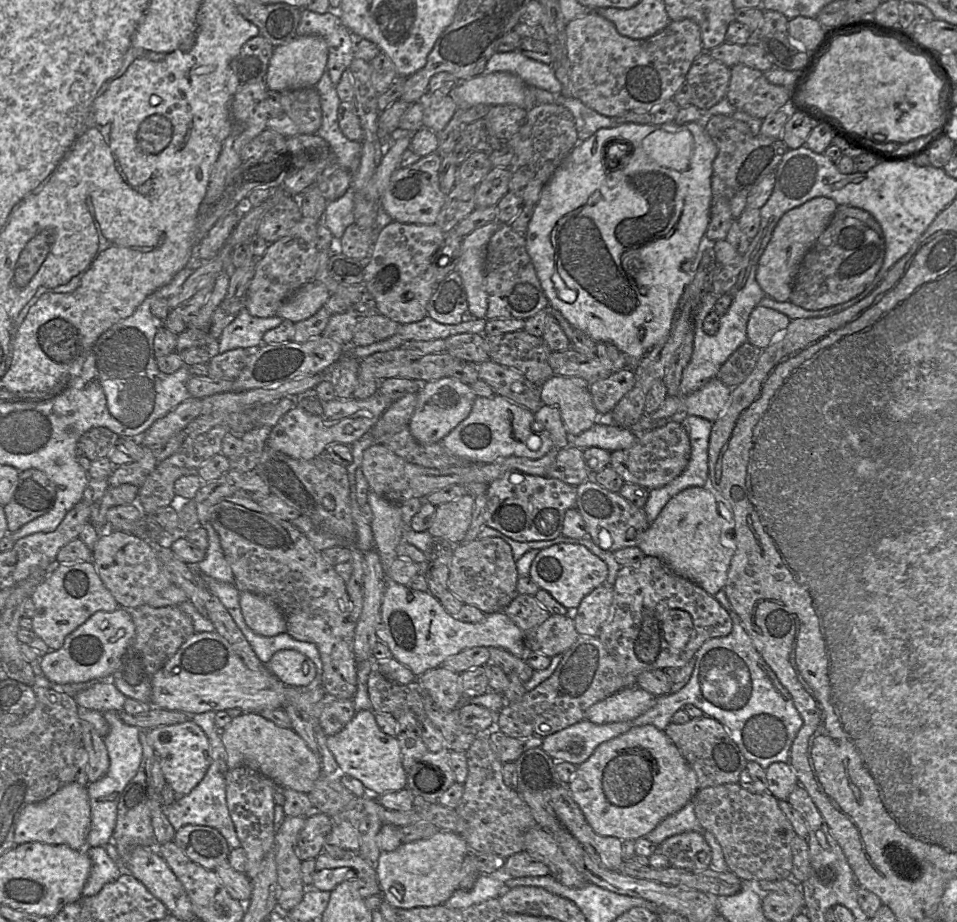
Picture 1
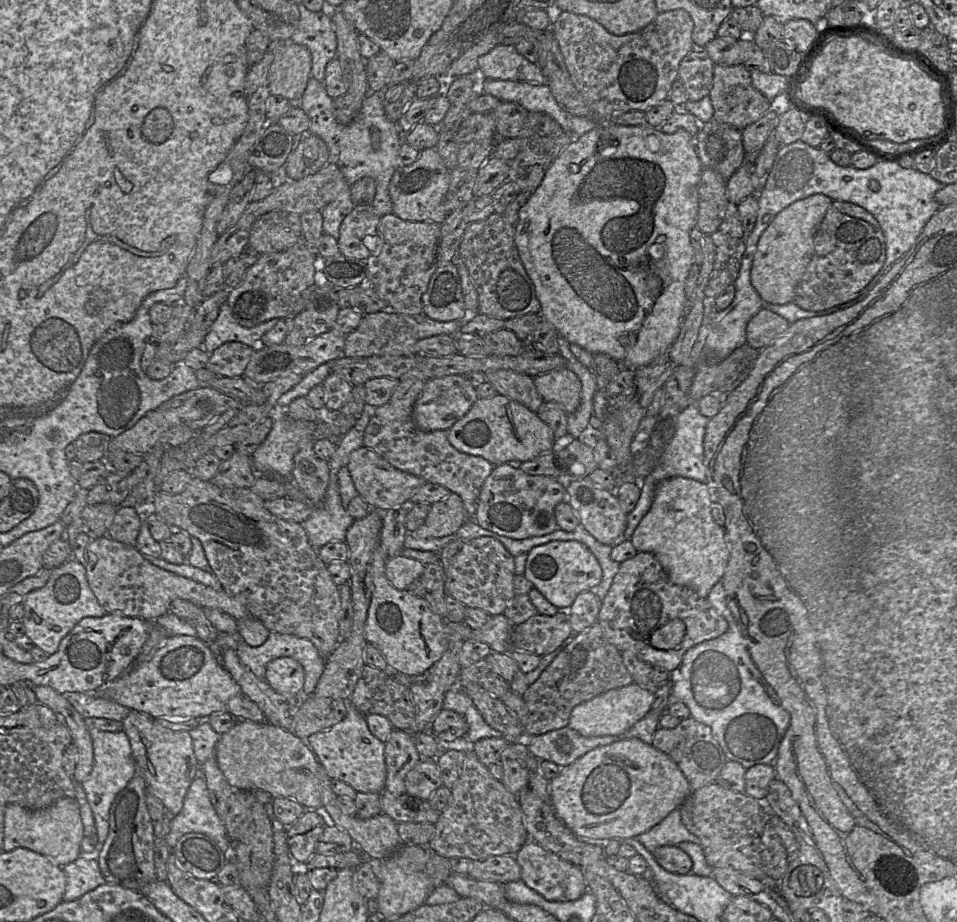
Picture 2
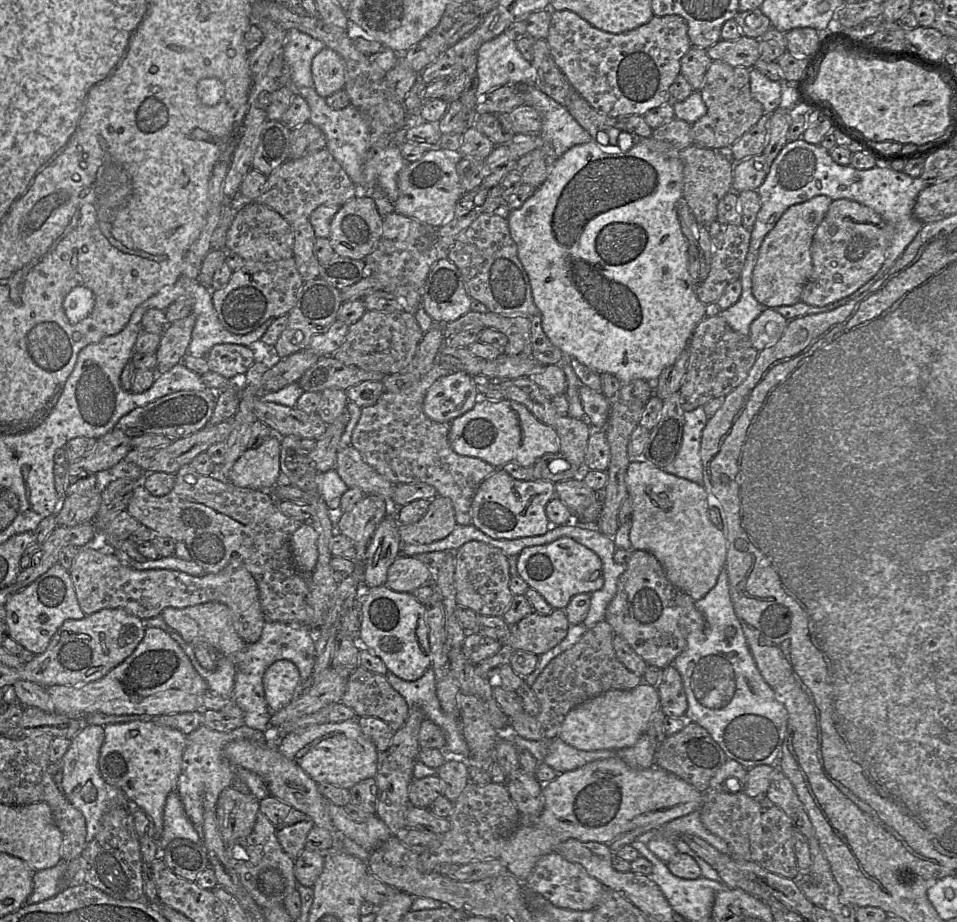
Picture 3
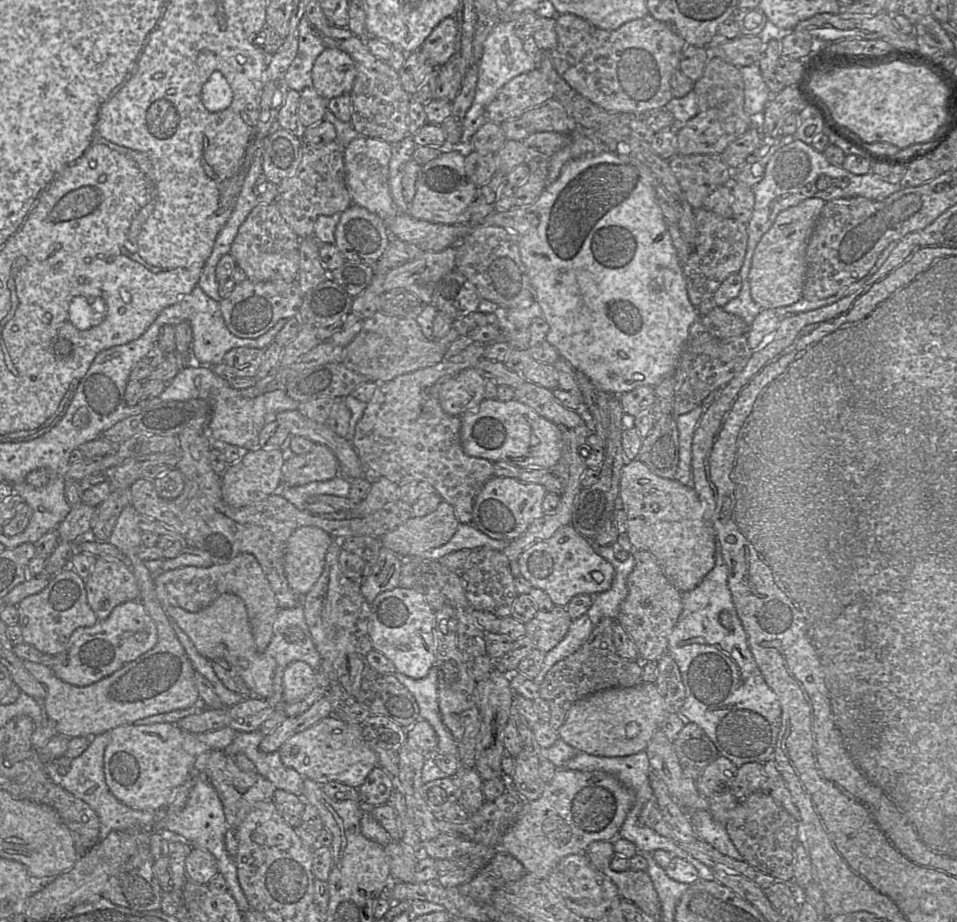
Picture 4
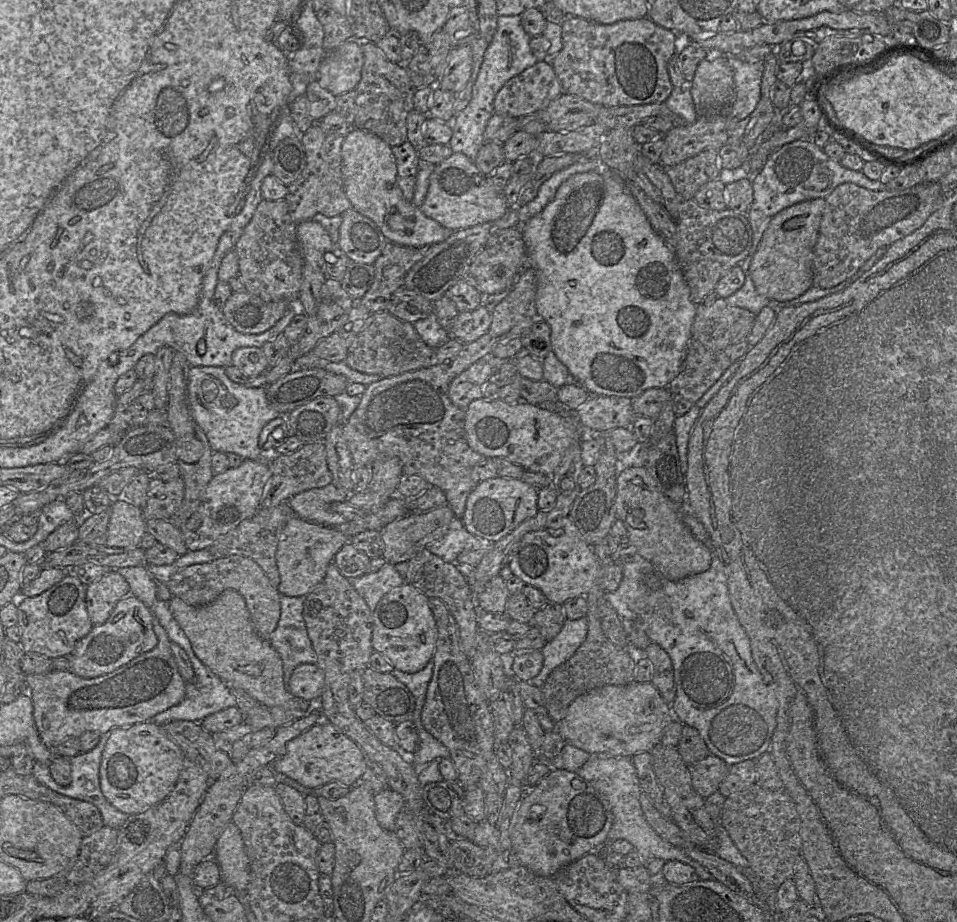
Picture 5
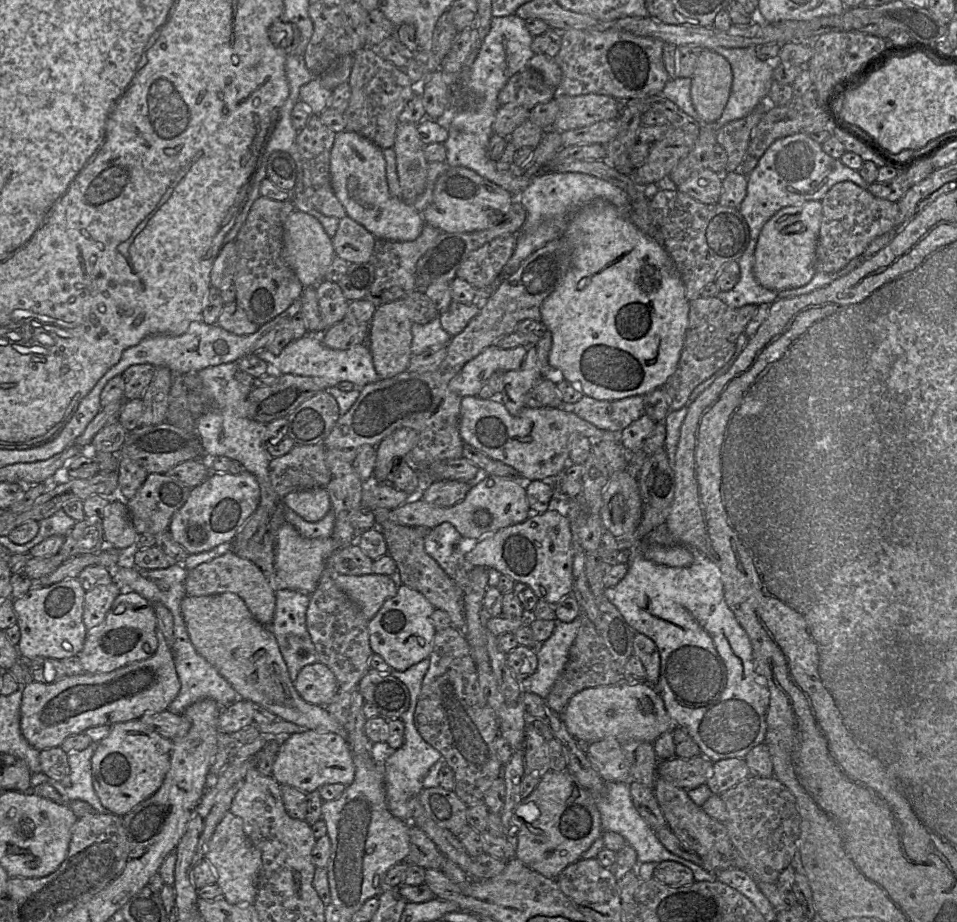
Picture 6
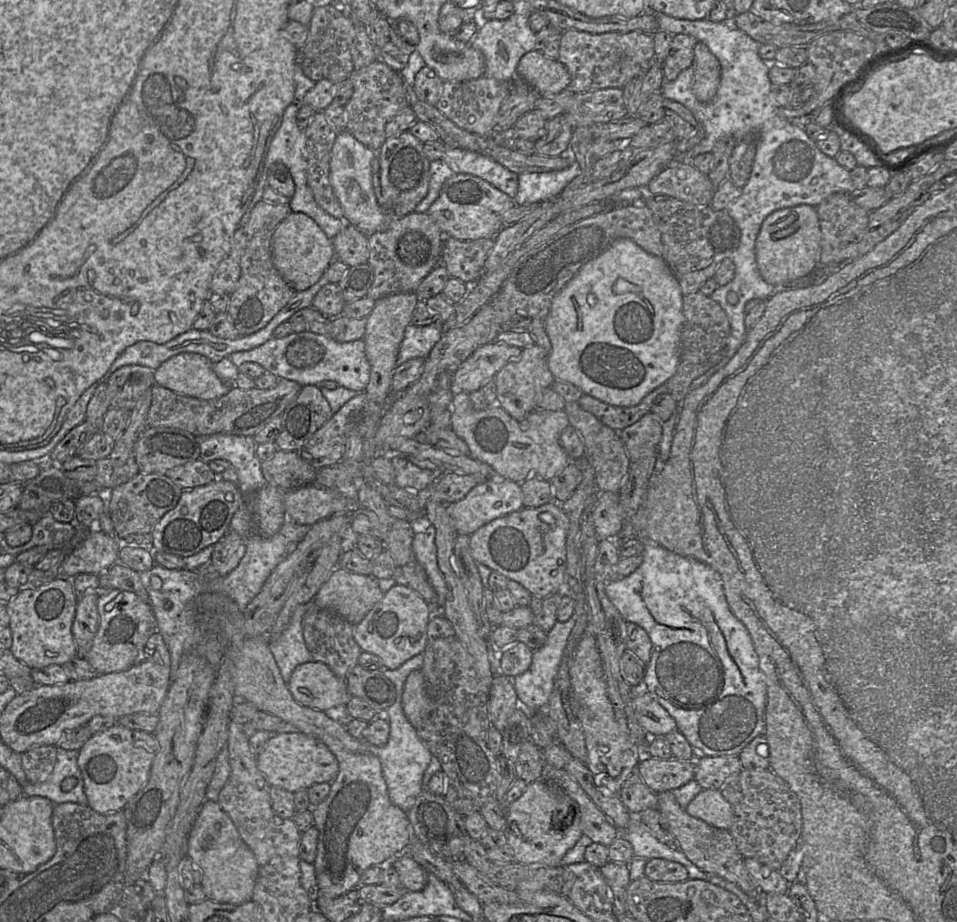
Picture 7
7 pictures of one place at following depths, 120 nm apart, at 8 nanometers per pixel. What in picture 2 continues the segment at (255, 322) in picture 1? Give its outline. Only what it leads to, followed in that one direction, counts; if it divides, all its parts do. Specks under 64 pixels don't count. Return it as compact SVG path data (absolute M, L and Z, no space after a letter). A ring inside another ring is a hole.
M225 303L221 306L217 320L205 337L204 350L212 354L220 346L229 342L239 342L254 350L260 350L265 347L262 337L276 325L277 321L273 319L254 328L244 328L237 323L233 311L228 303Z

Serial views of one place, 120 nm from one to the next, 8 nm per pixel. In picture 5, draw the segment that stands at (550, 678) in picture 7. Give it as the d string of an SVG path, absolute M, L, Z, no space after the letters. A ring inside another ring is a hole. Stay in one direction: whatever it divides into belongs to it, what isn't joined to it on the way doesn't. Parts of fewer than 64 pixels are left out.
M587 618L566 619L560 632L540 650L543 665L540 672L528 682L541 688L548 675L559 665L570 659L585 640L588 629Z

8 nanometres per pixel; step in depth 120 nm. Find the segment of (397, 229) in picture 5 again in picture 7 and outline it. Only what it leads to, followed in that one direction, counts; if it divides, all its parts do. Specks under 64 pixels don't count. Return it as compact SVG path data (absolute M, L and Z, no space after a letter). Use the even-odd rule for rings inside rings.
M348 130L337 133L330 157L330 182L343 211L344 221L359 229L368 237L385 231L393 218L378 203L372 184L374 151L359 142Z

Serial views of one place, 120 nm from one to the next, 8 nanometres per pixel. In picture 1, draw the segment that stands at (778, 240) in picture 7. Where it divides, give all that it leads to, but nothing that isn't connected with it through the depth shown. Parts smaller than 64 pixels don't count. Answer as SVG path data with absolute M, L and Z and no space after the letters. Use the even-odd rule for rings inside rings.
M827 197L813 198L783 215L762 254L756 279L765 295L778 302L791 302L794 281L806 253L829 225L838 205Z

